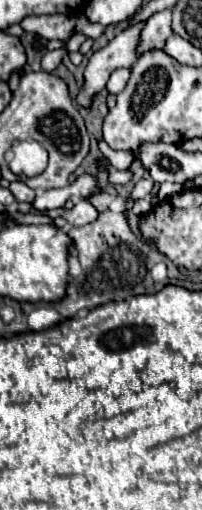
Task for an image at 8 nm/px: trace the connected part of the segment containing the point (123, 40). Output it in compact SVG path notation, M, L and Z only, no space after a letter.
M136 22L124 28L114 40L108 42L108 46L92 54L84 72L84 88L78 94L80 106L90 106L94 94L106 86L108 76L116 68L132 68L132 64L138 60L142 28L144 28L144 22Z

